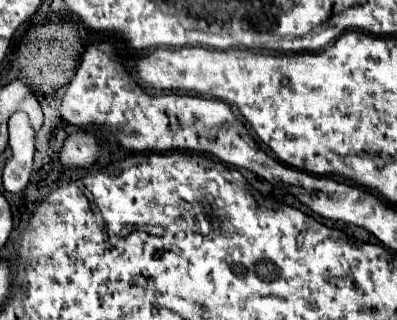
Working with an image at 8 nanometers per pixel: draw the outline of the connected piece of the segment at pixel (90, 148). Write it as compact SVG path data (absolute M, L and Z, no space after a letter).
M73 133L67 137L59 159L67 167L89 167L97 161L97 143L89 133Z

